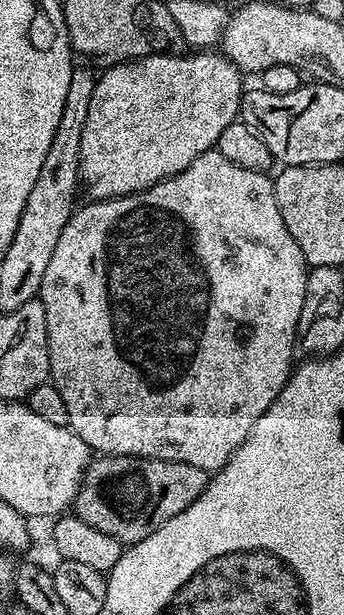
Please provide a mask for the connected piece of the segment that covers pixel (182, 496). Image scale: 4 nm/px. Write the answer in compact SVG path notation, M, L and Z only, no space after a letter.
M100 455L84 470L84 480L74 500L74 513L86 525L110 533L122 545L131 545L194 505L209 478L209 472L185 463L144 459L140 455Z

